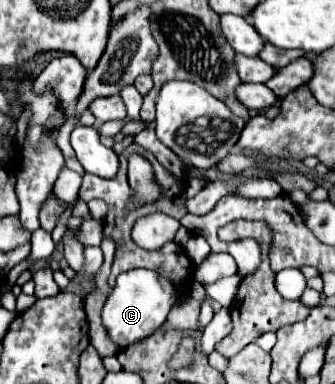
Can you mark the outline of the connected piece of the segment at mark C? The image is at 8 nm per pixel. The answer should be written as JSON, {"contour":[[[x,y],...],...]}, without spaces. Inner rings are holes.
{"contour":[[[129,270],[117,276],[117,284],[107,298],[101,318],[103,324],[111,336],[111,340],[117,346],[129,346],[135,344],[147,336],[151,336],[165,320],[169,310],[181,302],[181,292],[173,286],[173,282],[165,276],[161,276],[155,270]]]}

